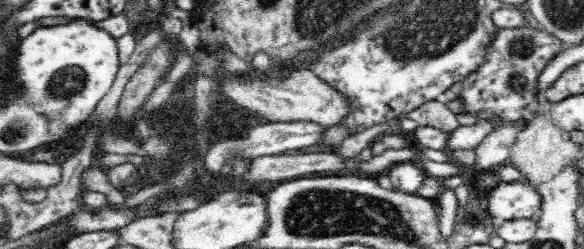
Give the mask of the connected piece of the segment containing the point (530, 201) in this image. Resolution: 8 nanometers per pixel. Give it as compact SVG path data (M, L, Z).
M500 182L487 193L488 214L496 227L503 221L530 219L533 213L540 212L540 194L534 185L519 182Z

